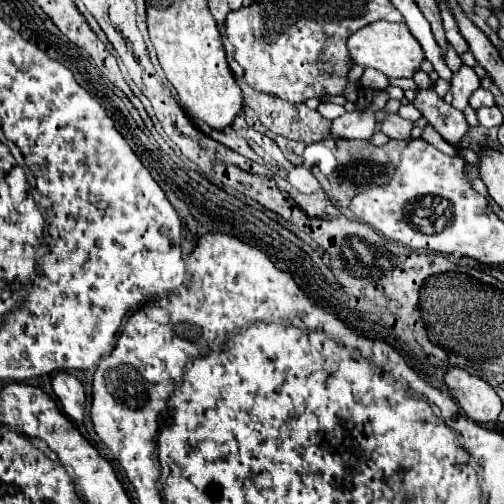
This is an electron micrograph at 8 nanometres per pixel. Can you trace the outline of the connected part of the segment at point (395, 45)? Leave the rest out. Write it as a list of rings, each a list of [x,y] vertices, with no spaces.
[[[377,21],[371,23],[359,31],[355,31],[349,41],[349,55],[351,59],[361,65],[361,67],[373,67],[387,75],[389,79],[399,79],[399,77],[413,77],[413,73],[419,69],[423,61],[423,49],[417,43],[417,39],[409,33],[405,25],[399,23],[389,23],[389,21]]]

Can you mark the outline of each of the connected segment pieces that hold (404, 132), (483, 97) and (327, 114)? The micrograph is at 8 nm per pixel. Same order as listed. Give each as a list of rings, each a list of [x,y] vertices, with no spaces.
[[[389,101],[385,105],[385,119],[379,121],[377,129],[383,131],[389,139],[409,139],[409,131],[413,129],[413,123],[411,121],[405,121],[397,115],[397,109],[399,109],[399,101]]]
[[[479,87],[479,89],[477,89],[473,95],[471,95],[471,99],[469,99],[469,105],[471,105],[473,109],[491,107],[491,105],[495,105],[493,93],[491,93],[491,91],[487,91],[487,89],[483,89],[483,87]]]
[[[319,103],[317,111],[329,121],[333,121],[333,119],[337,119],[337,117],[341,117],[345,113],[345,109],[341,105],[333,105],[333,103]]]

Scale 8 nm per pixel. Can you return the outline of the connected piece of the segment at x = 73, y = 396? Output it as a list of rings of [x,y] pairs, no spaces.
[[[57,373],[53,377],[53,391],[59,397],[67,417],[71,417],[75,423],[83,423],[83,417],[85,417],[83,385],[69,373]]]

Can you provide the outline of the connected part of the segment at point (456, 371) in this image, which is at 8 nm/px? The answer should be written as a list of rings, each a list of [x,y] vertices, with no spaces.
[[[453,367],[445,373],[445,383],[459,407],[475,423],[495,423],[501,413],[501,399],[481,377],[469,375],[465,369]]]

